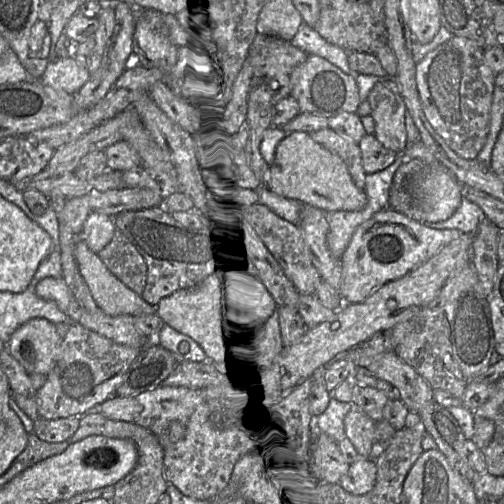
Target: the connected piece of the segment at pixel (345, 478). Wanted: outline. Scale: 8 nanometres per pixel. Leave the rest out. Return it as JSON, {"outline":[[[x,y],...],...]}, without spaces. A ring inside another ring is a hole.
{"outline":[[[357,456],[356,461],[349,465],[347,473],[340,478],[339,484],[350,494],[363,495],[373,489],[376,474],[374,459]]]}

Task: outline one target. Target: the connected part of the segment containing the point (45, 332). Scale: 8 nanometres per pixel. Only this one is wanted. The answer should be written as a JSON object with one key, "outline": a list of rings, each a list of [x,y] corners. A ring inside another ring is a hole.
{"outline":[[[33,318],[14,331],[7,346],[28,374],[48,375],[61,356],[63,339],[51,321]]]}

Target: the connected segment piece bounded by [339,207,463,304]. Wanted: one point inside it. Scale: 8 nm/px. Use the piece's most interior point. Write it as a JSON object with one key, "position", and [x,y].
{"position":[389,245]}

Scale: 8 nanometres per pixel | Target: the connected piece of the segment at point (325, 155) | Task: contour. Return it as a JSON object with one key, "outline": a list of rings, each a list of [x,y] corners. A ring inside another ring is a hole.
{"outline":[[[296,131],[281,140],[278,144],[272,164],[264,179],[264,185],[274,194],[286,199],[294,200],[300,204],[307,204],[321,209],[322,211],[359,211],[367,203],[364,190],[358,188],[352,180],[345,162],[335,153],[324,148],[313,140],[305,131]]]}

